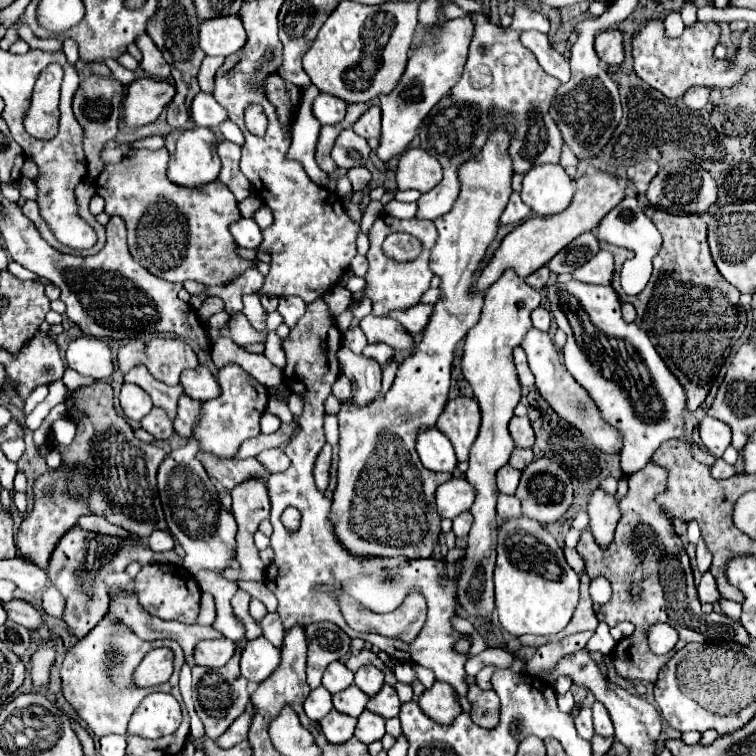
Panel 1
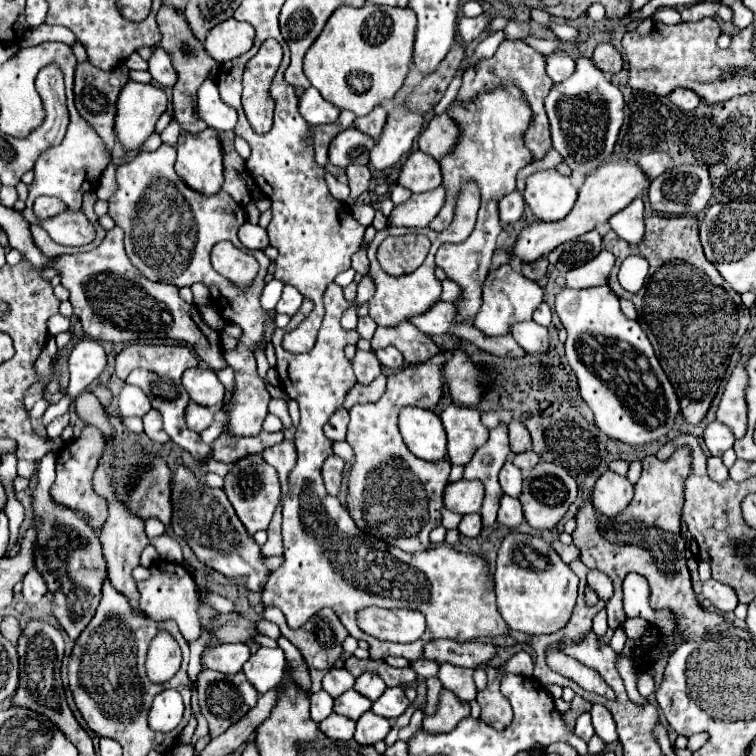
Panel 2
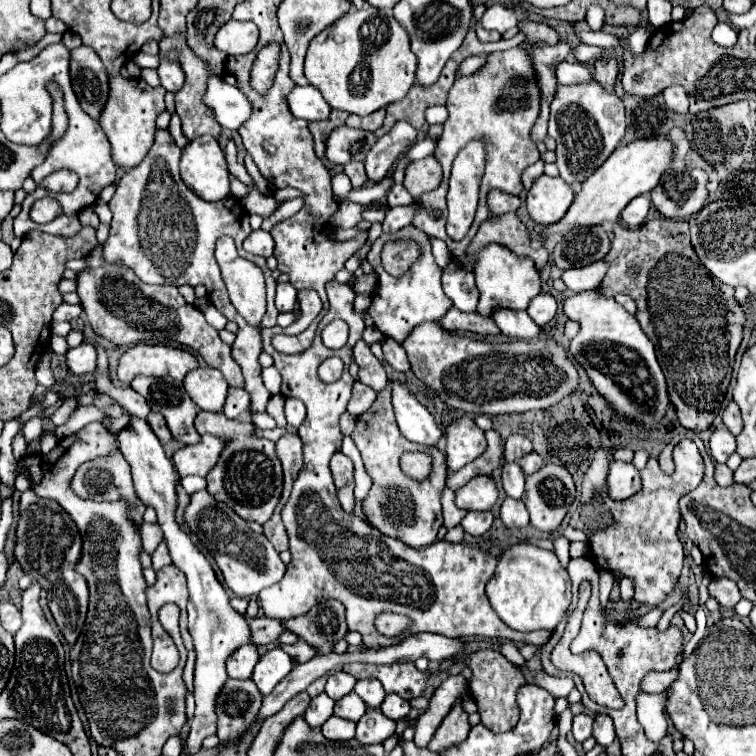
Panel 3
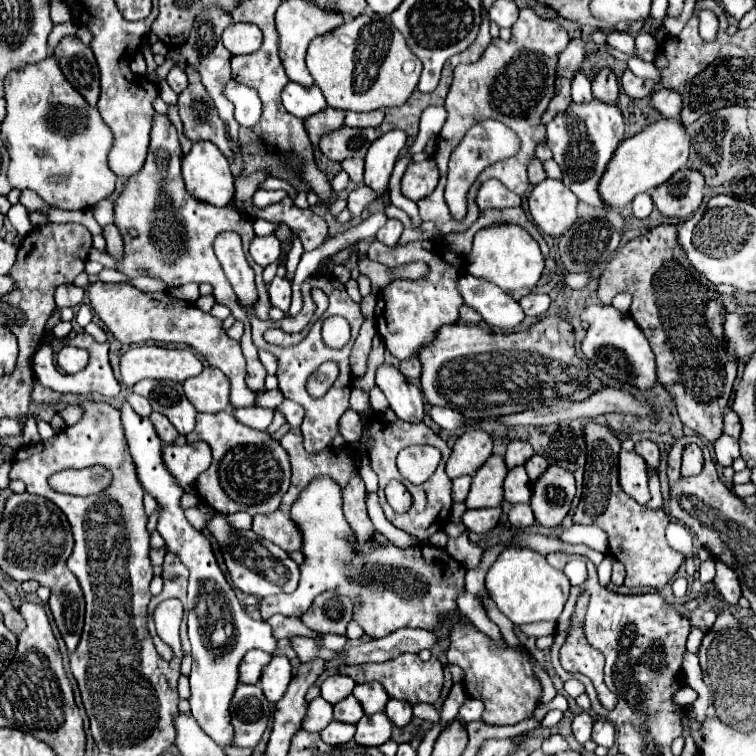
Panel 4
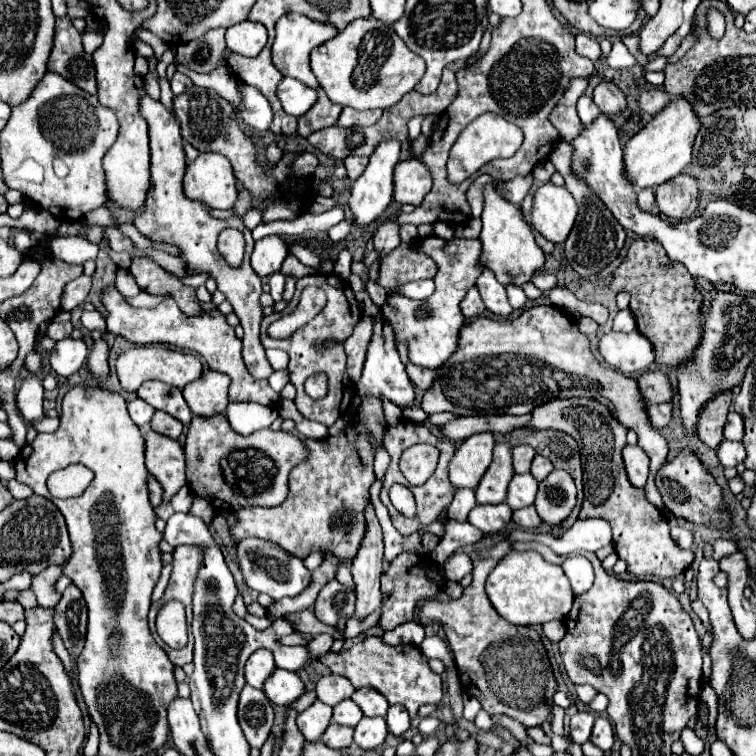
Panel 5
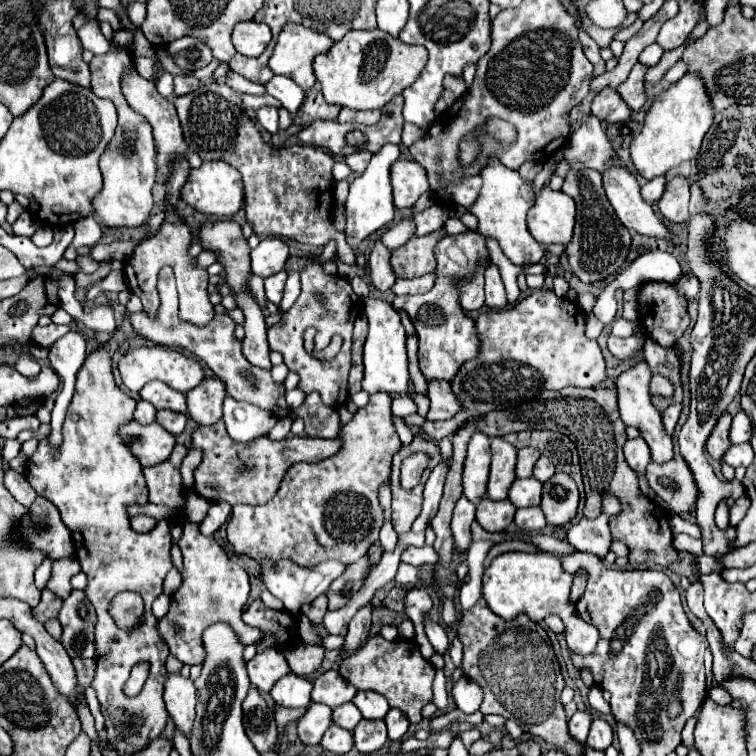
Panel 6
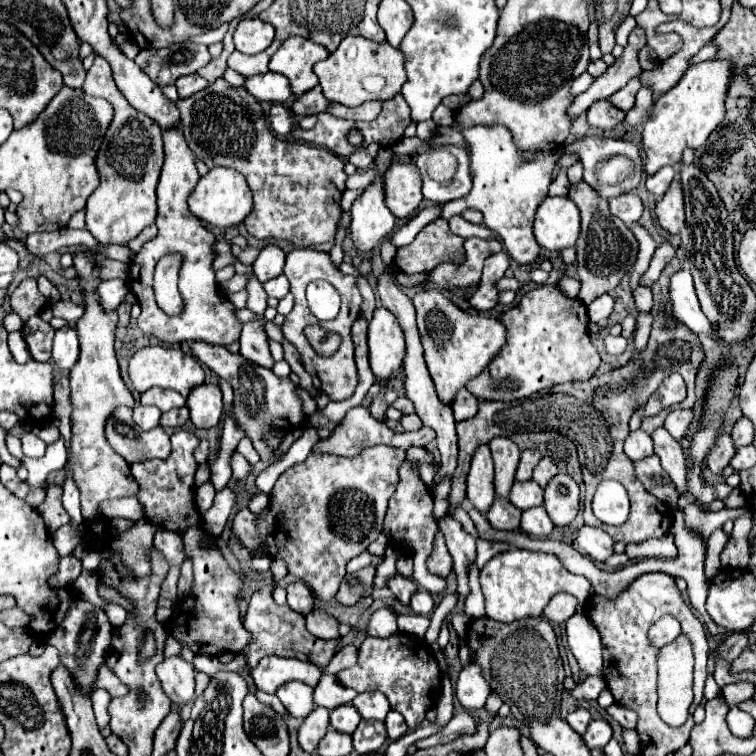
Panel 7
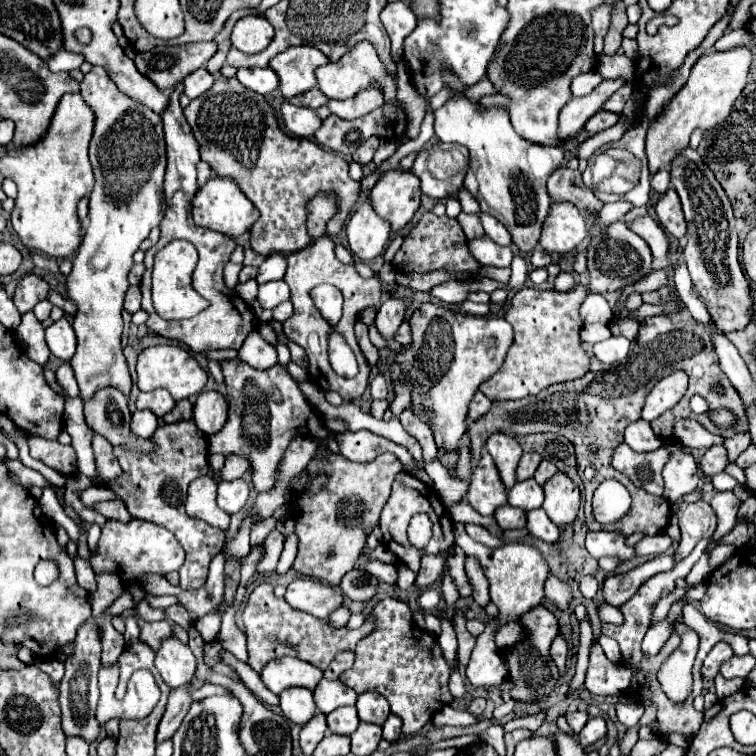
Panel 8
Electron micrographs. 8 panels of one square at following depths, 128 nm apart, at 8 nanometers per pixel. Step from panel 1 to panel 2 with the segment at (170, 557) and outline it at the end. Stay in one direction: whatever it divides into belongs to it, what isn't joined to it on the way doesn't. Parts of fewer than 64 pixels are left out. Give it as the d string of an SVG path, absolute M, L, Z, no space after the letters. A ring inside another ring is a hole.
M52 452L44 454L38 462L38 484L32 488L32 508L36 518L36 542L34 542L34 568L42 574L48 590L54 594L52 614L66 630L66 634L76 640L80 632L88 626L100 602L102 576L106 574L106 560L102 554L102 544L92 528L72 510L56 504L44 486L50 486L54 480L54 462Z

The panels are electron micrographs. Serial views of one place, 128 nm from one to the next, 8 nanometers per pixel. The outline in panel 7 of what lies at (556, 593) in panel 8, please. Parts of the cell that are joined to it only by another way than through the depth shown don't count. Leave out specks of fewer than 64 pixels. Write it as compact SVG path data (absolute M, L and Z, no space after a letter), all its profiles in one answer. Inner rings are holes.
M558 592L558 594L548 602L548 606L544 608L544 616L546 616L550 622L564 624L564 622L574 614L576 604L578 604L578 600L576 600L572 594Z

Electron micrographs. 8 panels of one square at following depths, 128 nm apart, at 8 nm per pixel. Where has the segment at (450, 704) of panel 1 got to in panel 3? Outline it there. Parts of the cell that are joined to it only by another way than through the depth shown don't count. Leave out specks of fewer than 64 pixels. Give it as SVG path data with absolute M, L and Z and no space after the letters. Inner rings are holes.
M456 702L450 714L440 724L440 728L436 730L432 742L428 744L428 750L440 754L452 746L458 746L468 738L468 732L470 732L468 714L464 714L464 710L460 708L460 702Z

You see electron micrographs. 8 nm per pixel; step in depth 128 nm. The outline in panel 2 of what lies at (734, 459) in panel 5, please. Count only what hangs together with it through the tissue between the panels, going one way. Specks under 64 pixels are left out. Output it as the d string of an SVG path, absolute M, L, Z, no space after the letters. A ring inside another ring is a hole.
M710 422L704 430L704 442L712 456L722 456L728 448L732 448L734 440L736 438L734 438L732 430L720 422Z

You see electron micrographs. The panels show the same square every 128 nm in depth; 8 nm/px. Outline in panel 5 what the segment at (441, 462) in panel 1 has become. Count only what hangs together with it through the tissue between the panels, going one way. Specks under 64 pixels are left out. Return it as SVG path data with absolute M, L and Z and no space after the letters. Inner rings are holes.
M380 312L374 316L374 334L372 334L372 340L368 344L364 372L362 372L362 378L358 380L356 388L358 388L358 394L362 398L364 396L384 396L400 408L412 406L412 402L416 398L414 386L406 374L406 366L402 364L398 348L396 348L396 334L394 334L390 322L384 316L380 316Z

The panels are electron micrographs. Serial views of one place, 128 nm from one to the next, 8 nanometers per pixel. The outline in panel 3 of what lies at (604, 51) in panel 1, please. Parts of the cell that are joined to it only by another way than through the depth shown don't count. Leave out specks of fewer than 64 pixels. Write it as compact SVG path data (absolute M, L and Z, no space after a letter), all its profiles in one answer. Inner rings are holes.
M600 58L596 60L594 64L594 80L598 84L604 84L604 88L612 90L614 88L614 82L616 82L616 76L618 76L618 64L614 58Z

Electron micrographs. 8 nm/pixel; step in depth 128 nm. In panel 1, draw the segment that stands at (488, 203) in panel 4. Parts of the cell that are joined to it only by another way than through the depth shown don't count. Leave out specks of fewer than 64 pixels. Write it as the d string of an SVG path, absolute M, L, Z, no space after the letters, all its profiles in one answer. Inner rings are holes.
M514 192L514 194L510 196L510 202L508 202L508 206L506 206L506 210L504 210L500 222L502 222L502 224L522 222L522 220L528 216L528 212L530 212L530 208L520 200L520 194Z

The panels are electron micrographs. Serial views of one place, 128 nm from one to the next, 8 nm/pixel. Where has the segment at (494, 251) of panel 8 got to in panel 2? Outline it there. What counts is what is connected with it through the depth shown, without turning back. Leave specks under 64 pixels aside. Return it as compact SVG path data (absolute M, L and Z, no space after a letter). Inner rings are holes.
M444 278L442 280L442 300L456 302L456 300L460 300L460 296L462 296L462 288L454 280ZM534 320L518 322L510 326L510 334L528 354L544 354L548 350L548 330Z

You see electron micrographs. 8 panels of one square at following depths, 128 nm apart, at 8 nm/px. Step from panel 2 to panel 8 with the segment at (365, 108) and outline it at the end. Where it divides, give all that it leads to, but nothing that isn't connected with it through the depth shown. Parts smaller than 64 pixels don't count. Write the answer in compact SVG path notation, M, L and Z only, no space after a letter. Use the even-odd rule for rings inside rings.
M360 42L352 52L348 52L348 56L342 56L338 62L328 62L326 66L320 66L316 70L316 78L318 78L318 88L322 94L326 94L332 100L344 100L344 98L352 98L356 96L356 92L364 90L366 86L372 84L372 80L378 80L378 84L382 86L384 92L384 100L386 104L396 106L396 78L390 76L384 70L384 64L380 62L376 50L372 48L372 44L368 42Z

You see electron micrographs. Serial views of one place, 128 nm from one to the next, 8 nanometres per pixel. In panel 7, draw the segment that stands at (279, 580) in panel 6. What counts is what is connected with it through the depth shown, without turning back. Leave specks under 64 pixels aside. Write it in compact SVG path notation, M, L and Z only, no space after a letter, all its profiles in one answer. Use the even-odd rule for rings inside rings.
M367 550L356 556L356 559L354 561L350 562L350 565L347 567L349 568L355 568L356 566L356 572L367 567L367 566L374 566L377 568L384 560L384 555L382 556L375 556L370 554ZM352 564L352 565L351 565ZM304 582L288 584L288 606L300 614L310 614L314 610L314 596Z

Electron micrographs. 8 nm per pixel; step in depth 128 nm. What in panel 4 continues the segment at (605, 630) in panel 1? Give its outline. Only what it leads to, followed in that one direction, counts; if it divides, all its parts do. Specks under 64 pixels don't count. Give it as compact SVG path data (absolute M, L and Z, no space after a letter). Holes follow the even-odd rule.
M606 555L597 567L598 579L601 586L606 587L611 579L611 571L614 557Z

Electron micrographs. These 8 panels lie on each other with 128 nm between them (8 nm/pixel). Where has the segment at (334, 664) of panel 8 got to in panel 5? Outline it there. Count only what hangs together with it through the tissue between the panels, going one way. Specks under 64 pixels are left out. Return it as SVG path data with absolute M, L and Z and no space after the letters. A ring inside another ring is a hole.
M372 504L366 508L366 516L368 516L368 536L364 536L364 544L360 544L360 552L352 562L352 578L356 584L354 618L360 622L382 606L380 576L384 572L382 528L378 524Z

